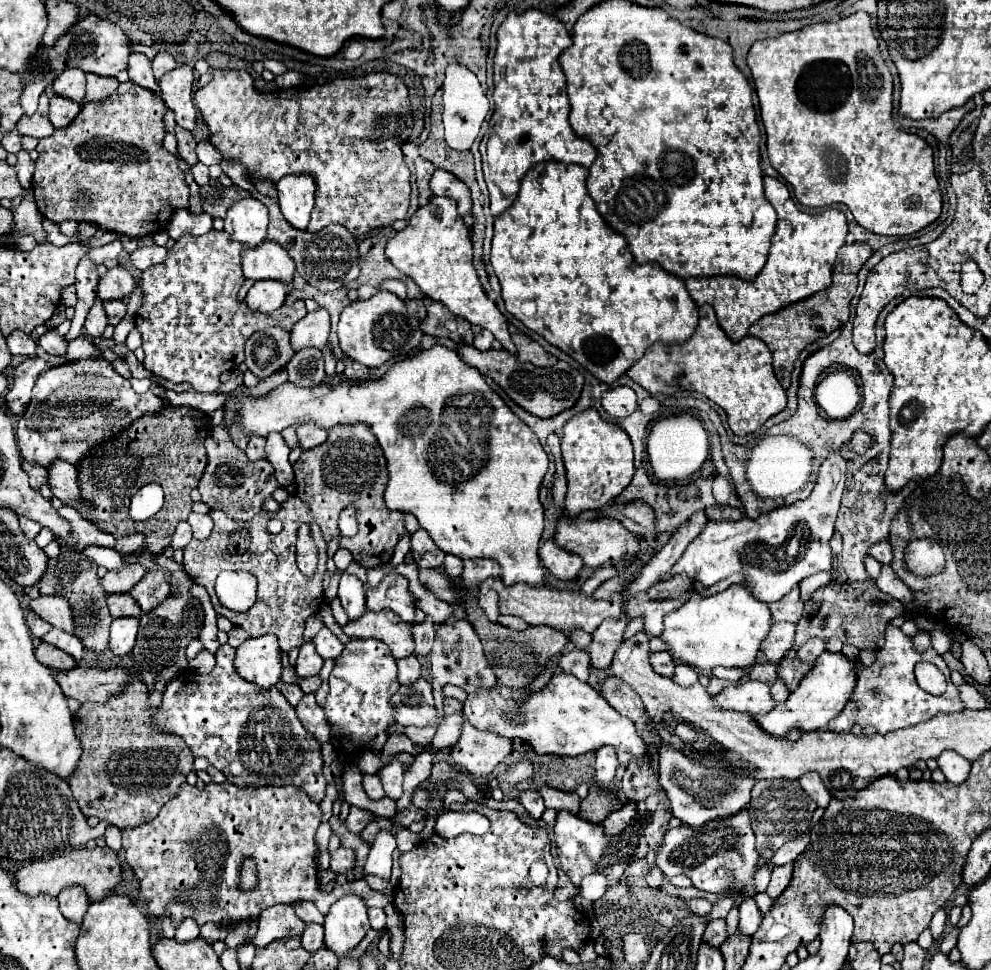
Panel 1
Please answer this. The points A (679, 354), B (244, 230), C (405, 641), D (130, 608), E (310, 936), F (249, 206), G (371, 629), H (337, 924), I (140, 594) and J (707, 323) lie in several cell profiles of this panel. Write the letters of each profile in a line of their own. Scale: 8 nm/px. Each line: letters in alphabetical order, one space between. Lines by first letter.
A J
B F
C G
D
E
H
I

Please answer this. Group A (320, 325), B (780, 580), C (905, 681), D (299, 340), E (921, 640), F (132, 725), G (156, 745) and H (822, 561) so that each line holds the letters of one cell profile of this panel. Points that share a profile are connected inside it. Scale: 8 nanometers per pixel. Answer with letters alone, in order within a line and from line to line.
A D
B H
C
E
F G

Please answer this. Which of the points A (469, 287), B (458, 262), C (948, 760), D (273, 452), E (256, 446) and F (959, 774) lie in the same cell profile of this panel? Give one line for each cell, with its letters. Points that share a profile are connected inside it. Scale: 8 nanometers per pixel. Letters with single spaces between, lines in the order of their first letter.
A B
C F
D
E

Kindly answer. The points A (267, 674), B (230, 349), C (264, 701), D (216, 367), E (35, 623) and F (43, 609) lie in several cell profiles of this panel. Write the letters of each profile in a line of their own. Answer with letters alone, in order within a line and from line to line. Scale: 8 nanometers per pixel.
A
B D
C
E
F

